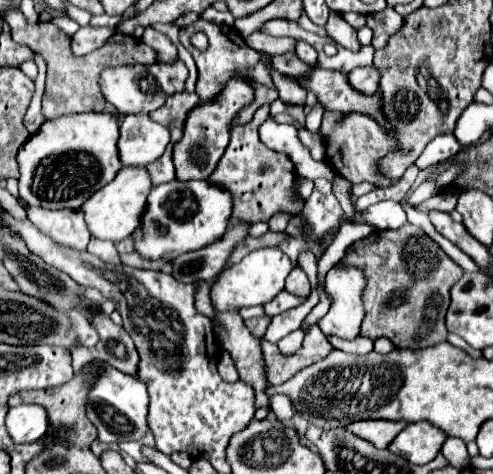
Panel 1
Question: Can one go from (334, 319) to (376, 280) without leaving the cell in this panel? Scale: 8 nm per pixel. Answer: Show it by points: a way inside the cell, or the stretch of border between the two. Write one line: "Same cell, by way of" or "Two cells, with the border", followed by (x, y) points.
Two cells, with the border (341, 265), (362, 270), (366, 280), (366, 286), (362, 293), (365, 315), (360, 325), (360, 335)

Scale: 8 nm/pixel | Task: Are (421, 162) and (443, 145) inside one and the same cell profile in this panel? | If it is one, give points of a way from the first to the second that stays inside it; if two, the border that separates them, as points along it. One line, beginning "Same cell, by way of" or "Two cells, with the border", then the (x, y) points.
Same cell, by way of (434, 149)

